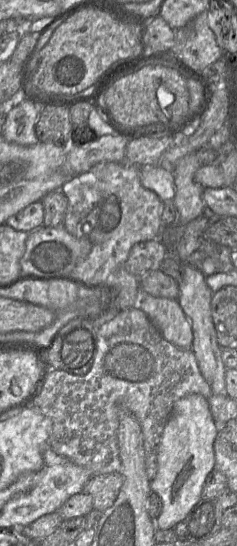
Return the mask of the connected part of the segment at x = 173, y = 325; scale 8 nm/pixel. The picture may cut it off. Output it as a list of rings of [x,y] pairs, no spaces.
[[[140,288],[139,302],[134,305],[134,308],[141,309],[167,341],[178,348],[191,349],[193,342],[192,327],[177,300],[145,294]]]

